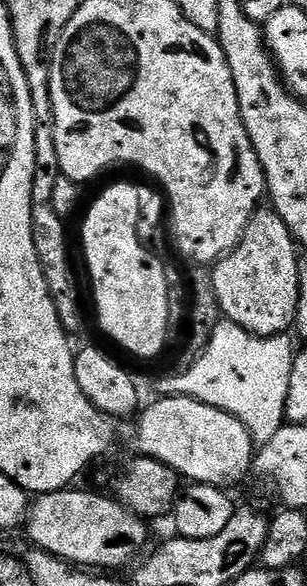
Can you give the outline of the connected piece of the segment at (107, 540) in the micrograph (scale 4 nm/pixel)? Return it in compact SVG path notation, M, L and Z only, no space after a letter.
M71 486L61 492L44 492L34 497L25 521L25 529L27 528L28 532L26 535L30 543L34 547L44 548L49 554L58 556L60 560L72 566L86 566L91 570L111 570L107 568L119 568L127 563L130 565L148 547L148 521L129 511L110 495L98 496L95 492L78 492L77 489L78 487Z

